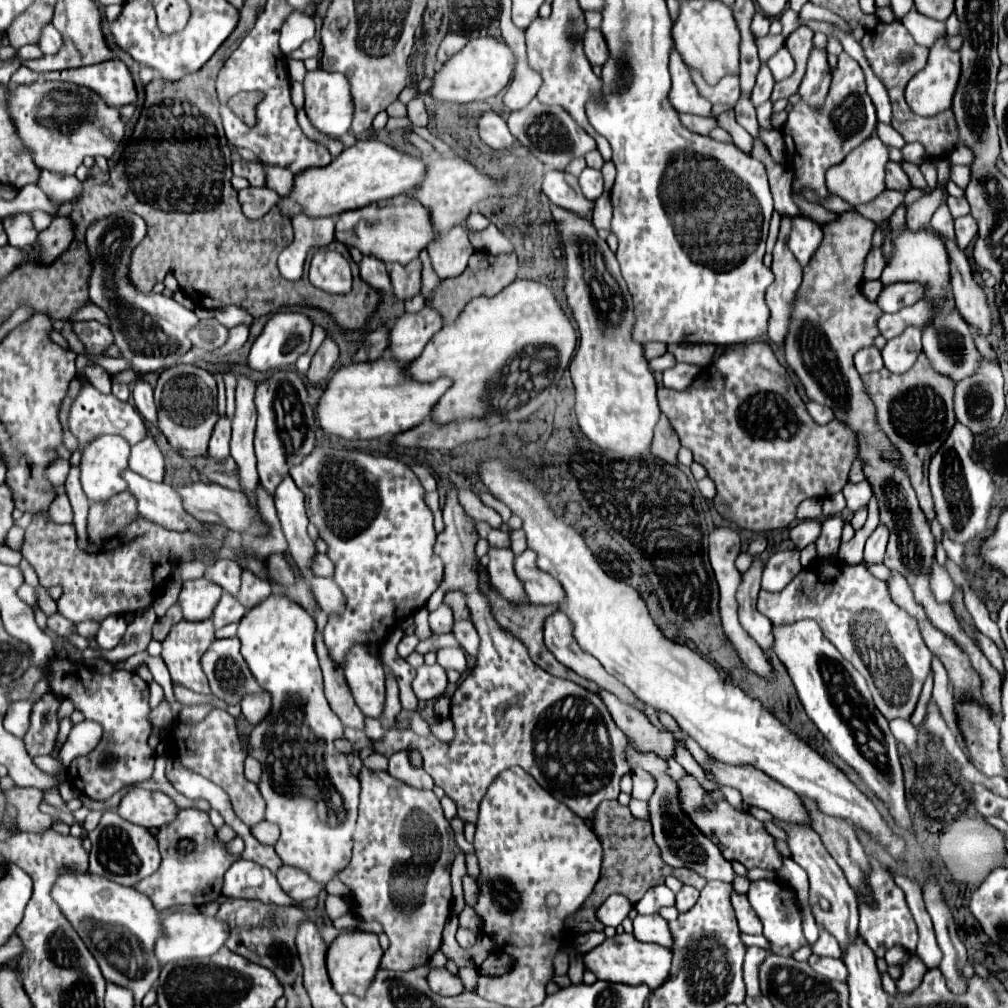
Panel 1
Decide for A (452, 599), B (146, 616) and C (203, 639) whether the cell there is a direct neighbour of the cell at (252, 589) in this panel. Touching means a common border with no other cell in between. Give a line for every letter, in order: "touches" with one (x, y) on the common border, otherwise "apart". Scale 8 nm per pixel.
A: apart
B: apart
C: apart

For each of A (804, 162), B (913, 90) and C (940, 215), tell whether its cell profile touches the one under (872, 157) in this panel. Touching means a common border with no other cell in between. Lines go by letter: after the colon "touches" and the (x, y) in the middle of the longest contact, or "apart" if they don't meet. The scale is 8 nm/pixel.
A: touches (841, 161)
B: apart
C: apart

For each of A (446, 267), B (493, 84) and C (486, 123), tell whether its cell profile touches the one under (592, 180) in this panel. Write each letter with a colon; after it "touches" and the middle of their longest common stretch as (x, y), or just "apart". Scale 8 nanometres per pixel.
A: apart
B: apart
C: apart

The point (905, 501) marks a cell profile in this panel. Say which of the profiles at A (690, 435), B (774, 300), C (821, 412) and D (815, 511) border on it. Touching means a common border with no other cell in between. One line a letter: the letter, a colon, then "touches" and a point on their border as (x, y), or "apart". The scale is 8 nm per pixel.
A: touches (853, 431)
B: touches (790, 307)
C: touches (824, 405)
D: apart

